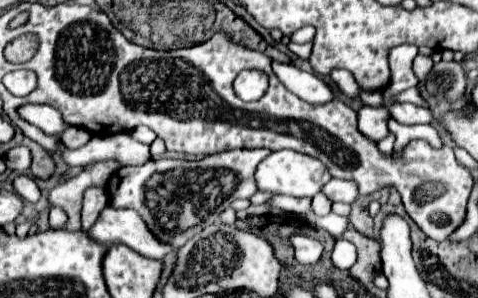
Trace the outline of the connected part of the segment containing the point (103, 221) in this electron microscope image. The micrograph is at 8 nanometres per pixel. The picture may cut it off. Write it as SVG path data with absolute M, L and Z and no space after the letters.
M108 205L102 209L96 225L88 233L100 243L124 243L136 249L140 255L152 259L162 259L174 249L172 245L162 245L162 241L158 241L158 237L146 229L146 223L142 217L138 217L138 213L134 213L134 209L114 209Z

